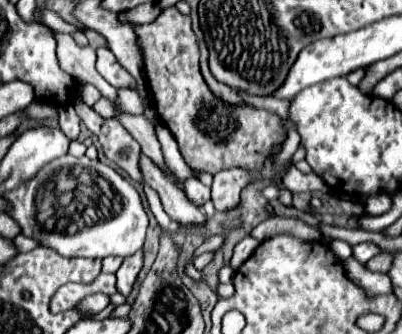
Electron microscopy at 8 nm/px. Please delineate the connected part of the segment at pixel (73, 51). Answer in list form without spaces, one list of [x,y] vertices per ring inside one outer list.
[[[53,31],[53,35],[57,39],[59,65],[65,69],[65,73],[69,73],[73,79],[93,83],[103,97],[117,97],[117,89],[111,87],[95,69],[97,55],[93,47],[79,47],[69,33]]]

